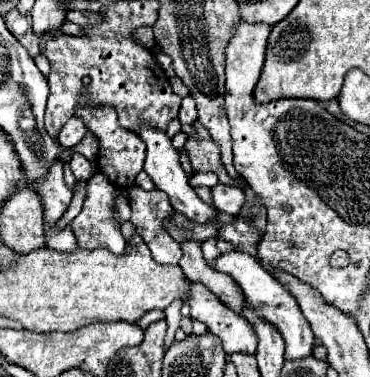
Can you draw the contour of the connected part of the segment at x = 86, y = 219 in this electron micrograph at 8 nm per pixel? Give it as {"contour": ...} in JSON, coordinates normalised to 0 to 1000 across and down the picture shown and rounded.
{"contour":[[[262,456],[262,467],[235,483],[224,557],[192,594],[219,658],[284,653],[311,674],[327,674],[338,663],[338,631],[305,589],[305,525],[311,499],[295,488],[295,477],[284,477],[284,462]]]}

